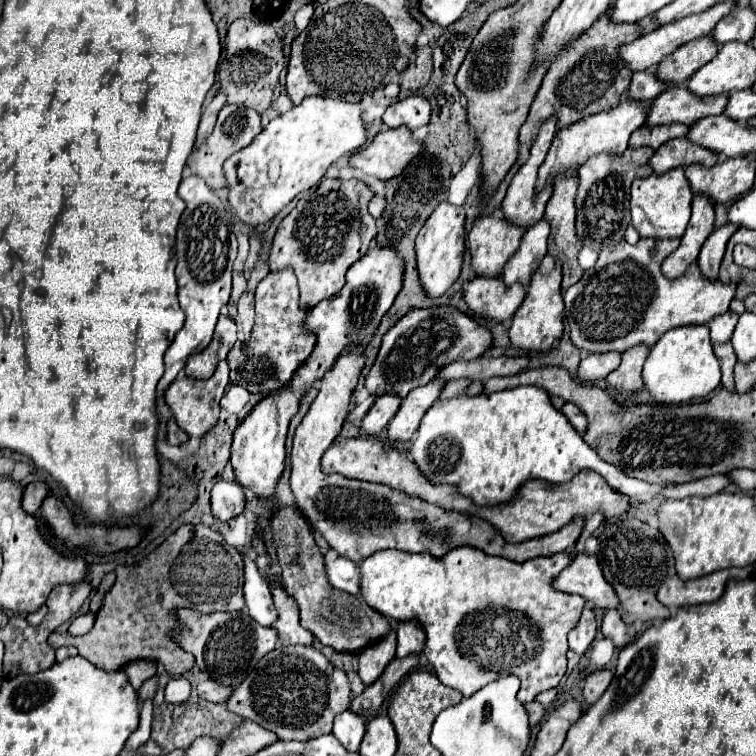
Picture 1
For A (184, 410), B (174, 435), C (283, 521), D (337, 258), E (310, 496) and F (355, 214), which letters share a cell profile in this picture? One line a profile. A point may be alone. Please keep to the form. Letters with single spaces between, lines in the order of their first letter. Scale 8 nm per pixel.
A
B
C
D F
E

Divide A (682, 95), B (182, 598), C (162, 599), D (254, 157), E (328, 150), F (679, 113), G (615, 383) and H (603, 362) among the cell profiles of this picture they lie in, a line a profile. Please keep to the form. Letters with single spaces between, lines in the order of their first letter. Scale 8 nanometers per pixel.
A F
B C
D E
G
H

